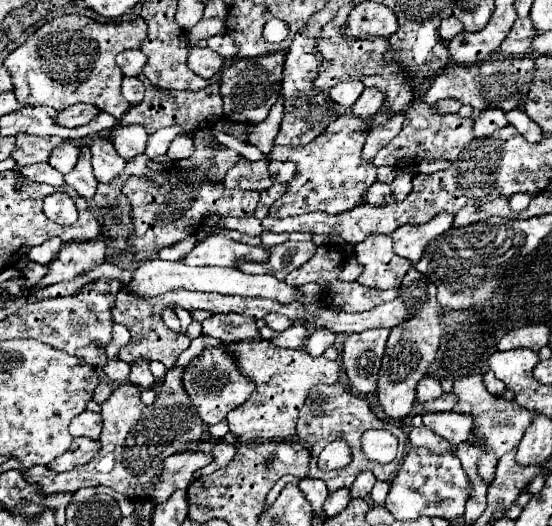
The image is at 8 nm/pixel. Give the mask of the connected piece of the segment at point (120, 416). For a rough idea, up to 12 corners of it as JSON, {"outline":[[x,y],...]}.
{"outline":[[168,370],[142,404],[130,382],[102,404],[100,450],[62,474],[46,494],[108,486],[148,500],[164,458],[198,450],[204,422]]}

